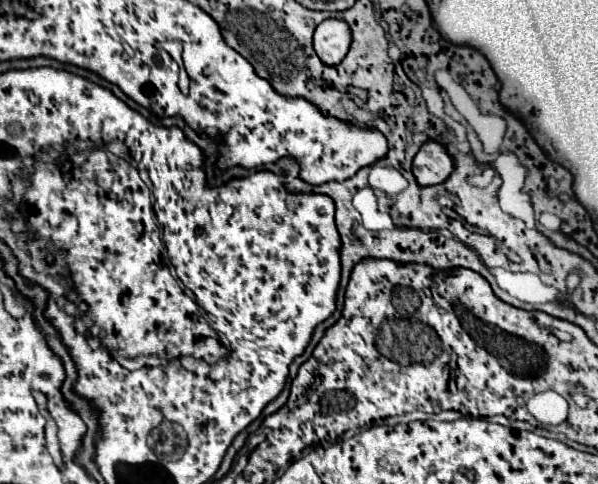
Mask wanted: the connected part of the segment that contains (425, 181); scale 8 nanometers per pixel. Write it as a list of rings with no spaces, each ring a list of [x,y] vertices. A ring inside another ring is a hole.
[[[427,142],[413,160],[413,176],[419,186],[441,184],[453,172],[453,160],[439,142]]]

